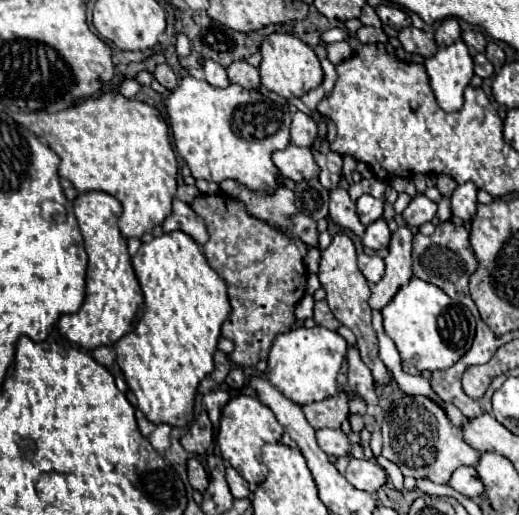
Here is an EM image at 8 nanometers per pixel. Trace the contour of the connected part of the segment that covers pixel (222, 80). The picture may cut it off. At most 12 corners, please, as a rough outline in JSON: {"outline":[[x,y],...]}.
{"outline":[[204,61],[204,77],[214,87],[228,87],[226,69]]}

